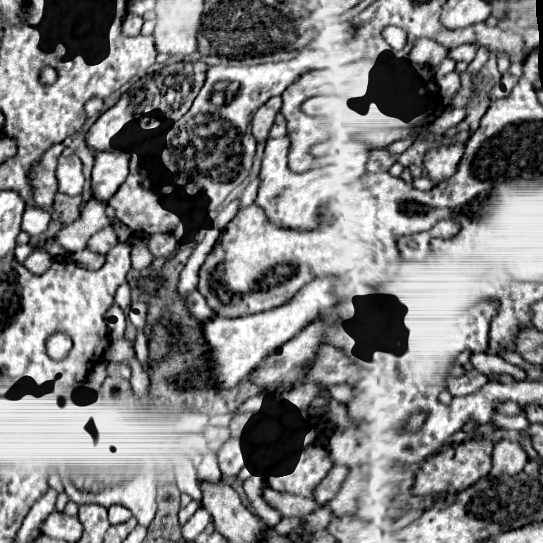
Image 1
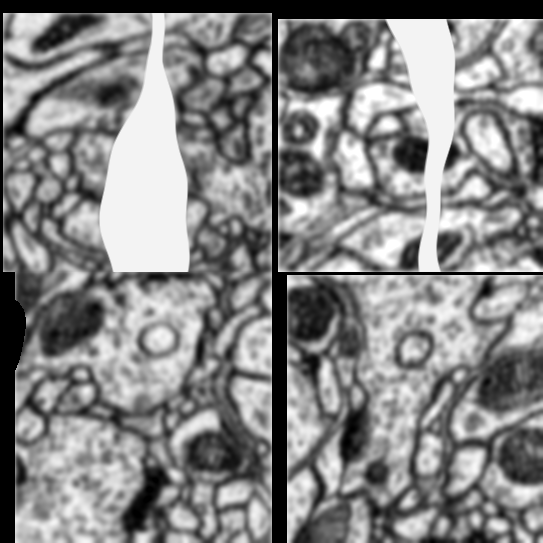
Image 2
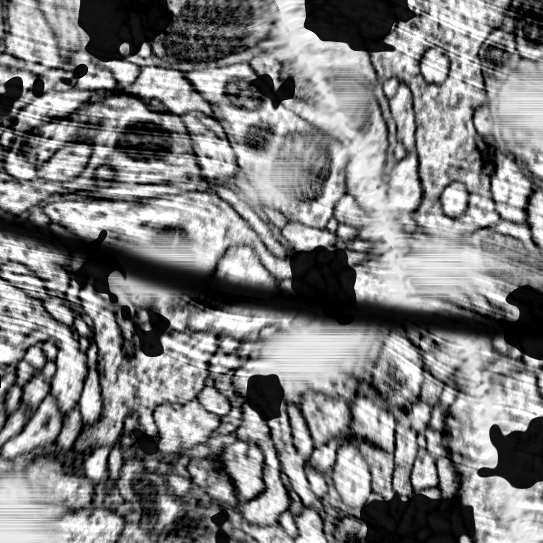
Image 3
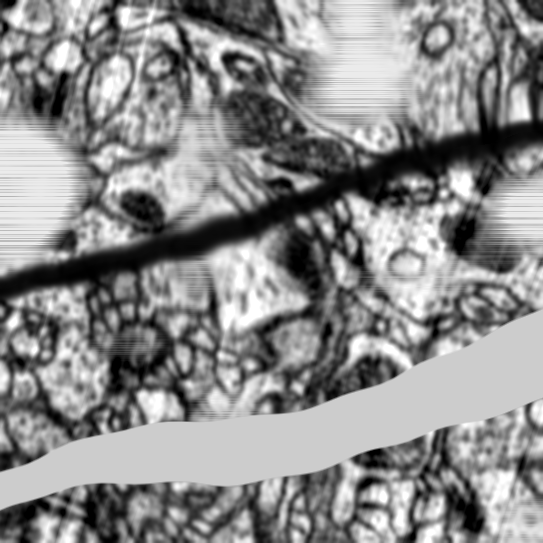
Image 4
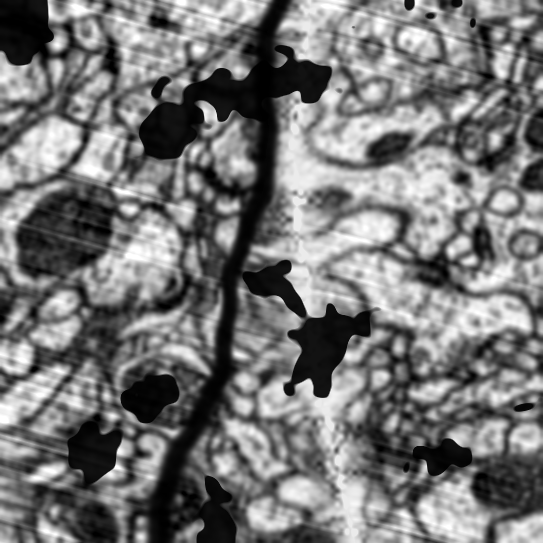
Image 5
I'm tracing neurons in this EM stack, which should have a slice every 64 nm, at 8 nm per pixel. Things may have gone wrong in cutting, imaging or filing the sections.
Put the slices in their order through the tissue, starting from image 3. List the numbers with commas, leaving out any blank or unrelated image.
3, 2, 4, 1, 5

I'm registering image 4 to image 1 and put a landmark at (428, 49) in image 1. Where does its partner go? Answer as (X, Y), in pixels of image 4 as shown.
(62, 52)

